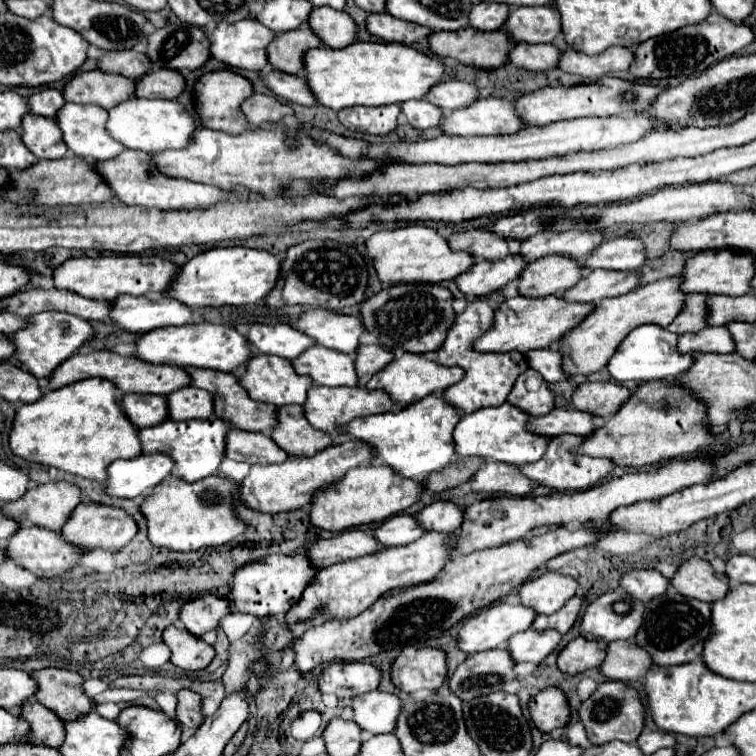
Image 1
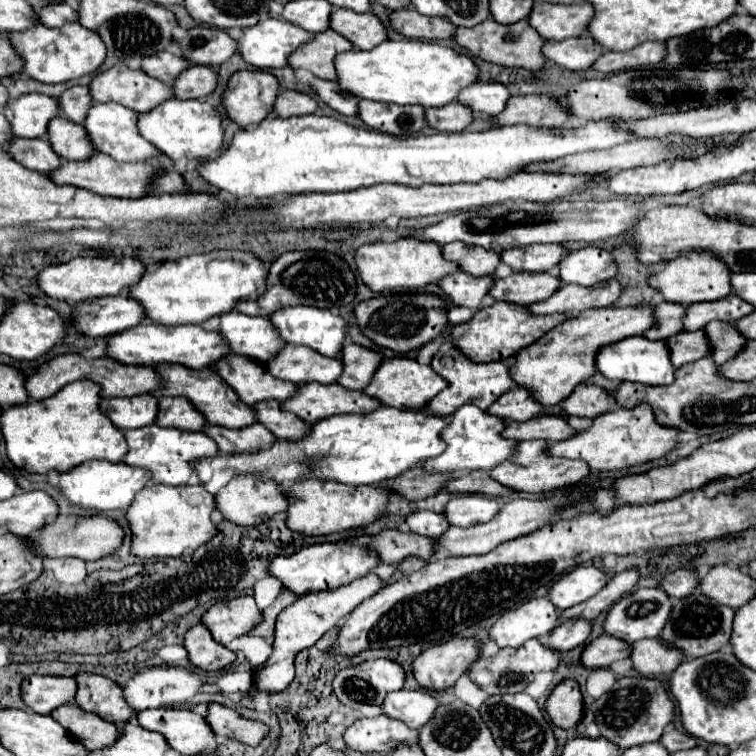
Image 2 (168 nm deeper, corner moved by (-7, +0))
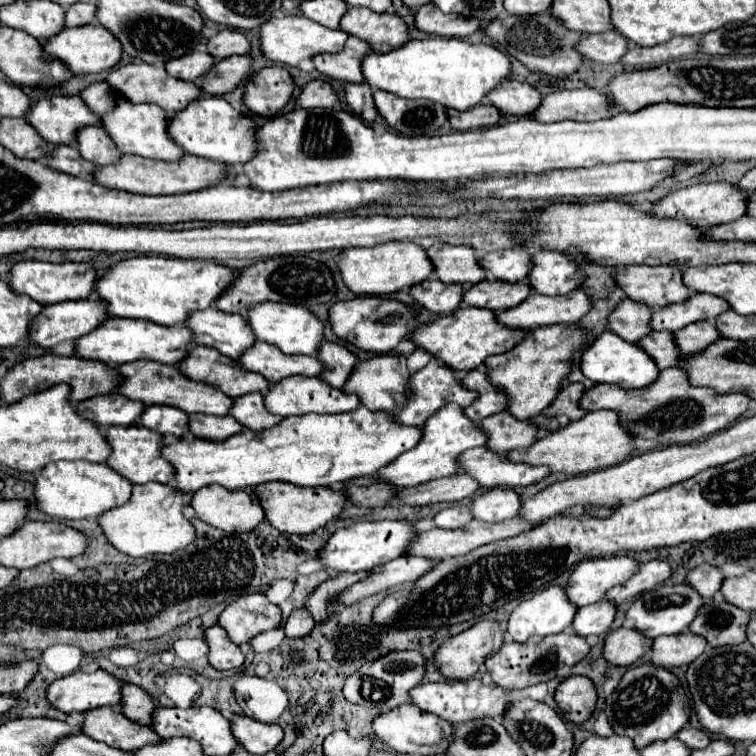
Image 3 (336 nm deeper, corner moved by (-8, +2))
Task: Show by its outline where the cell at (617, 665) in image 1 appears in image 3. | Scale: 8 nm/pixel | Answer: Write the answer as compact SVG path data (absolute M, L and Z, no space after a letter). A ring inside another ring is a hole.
M684 631L678 635L664 635L664 637L652 639L650 661L652 661L652 665L664 667L664 669L686 667L704 649L706 649L704 637L694 635L690 631Z

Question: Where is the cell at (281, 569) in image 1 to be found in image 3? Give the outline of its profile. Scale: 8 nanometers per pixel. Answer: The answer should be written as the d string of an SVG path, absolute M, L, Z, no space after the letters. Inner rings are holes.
M362 521L362 523L354 523L352 527L338 529L328 539L328 543L318 551L318 559L324 569L334 569L336 573L370 571L376 565L388 563L404 555L414 535L416 535L416 529L404 521Z

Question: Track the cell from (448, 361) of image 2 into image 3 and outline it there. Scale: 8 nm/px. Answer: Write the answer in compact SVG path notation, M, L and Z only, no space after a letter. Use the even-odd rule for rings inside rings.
M430 357L430 363L424 369L420 369L418 373L412 375L410 387L412 387L412 397L408 399L408 403L404 407L398 409L398 415L396 415L396 419L400 423L404 423L404 425L422 427L424 421L428 417L432 417L432 413L436 413L436 409L444 407L450 401L456 403L456 405L460 405L460 407L466 407L472 401L476 401L476 391L464 389L464 385L460 385L458 373L452 367L446 367L440 361L436 361L436 357Z

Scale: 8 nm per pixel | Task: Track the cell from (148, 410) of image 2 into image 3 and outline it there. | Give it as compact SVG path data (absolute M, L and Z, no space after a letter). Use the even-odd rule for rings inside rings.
M120 393L92 397L76 405L76 411L96 425L132 425L142 417L144 409L140 401L120 397Z

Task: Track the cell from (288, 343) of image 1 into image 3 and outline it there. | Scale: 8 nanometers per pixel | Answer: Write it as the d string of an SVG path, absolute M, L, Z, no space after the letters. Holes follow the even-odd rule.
M216 307L190 313L188 327L192 329L198 345L214 347L232 359L240 359L246 345L256 343L244 317L224 313Z

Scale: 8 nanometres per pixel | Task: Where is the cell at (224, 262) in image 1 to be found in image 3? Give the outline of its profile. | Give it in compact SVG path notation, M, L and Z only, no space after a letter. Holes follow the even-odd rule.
M140 255L110 267L108 273L100 277L96 291L104 301L108 301L108 313L114 317L146 319L158 325L182 325L184 321L188 321L188 313L212 307L216 303L216 297L228 291L228 287L236 281L236 277L238 277L236 269L230 269L214 261L176 259L176 257L164 257L164 255Z

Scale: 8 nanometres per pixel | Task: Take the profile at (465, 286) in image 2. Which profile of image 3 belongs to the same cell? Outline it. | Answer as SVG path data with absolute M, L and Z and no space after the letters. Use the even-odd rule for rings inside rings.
M430 277L418 285L414 285L410 289L410 295L414 297L414 303L440 313L440 315L448 315L454 309L460 307L460 301L464 297L464 287L462 285L444 285L440 281L436 281L436 277Z

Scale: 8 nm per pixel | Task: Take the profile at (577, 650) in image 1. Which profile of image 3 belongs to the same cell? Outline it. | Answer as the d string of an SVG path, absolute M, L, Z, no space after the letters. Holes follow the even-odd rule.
M614 629L604 641L604 659L612 665L634 665L650 651L650 639L634 629Z

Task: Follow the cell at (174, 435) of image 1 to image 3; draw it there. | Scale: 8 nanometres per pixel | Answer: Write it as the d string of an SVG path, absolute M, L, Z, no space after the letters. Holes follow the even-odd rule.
M134 423L128 427L110 427L106 431L106 439L112 445L112 457L106 463L120 475L128 477L132 483L148 483L148 481L174 483L172 463L164 461L164 455L160 453L160 449L164 447L164 437L160 433L150 431L140 423Z

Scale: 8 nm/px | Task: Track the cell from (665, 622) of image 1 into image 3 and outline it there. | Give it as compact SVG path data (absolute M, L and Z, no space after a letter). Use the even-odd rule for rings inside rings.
M708 599L688 629L696 635L702 635L710 647L738 645L746 641L748 619L748 611L726 601Z

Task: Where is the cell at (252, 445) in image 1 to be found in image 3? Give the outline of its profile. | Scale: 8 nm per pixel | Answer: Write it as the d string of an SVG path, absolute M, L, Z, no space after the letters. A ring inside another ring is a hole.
M200 413L190 415L190 431L200 439L226 441L226 437L232 437L244 429L246 427L242 427L232 415L226 415L226 417L200 415Z

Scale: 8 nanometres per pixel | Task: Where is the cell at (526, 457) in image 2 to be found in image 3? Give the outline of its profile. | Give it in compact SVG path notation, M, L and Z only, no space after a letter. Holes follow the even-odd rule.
M488 447L468 449L460 455L464 473L472 475L482 487L528 487L550 475L548 467L534 467L528 463L508 461L506 455Z

